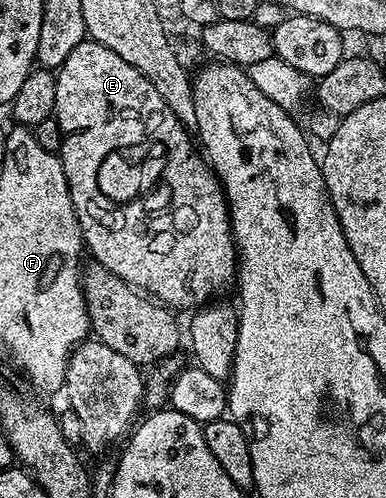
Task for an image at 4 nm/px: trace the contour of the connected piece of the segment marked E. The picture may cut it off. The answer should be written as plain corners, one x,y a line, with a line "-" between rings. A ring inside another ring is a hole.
84,39
81,43
77,43
77,47
73,47
73,52
69,55
69,59
65,59
65,63
55,73
55,82
57,83
57,99
55,100
55,112
53,114
55,122
61,127
63,132
63,142
59,148
59,158
63,160
63,170
65,171
65,179
69,183
69,195
73,199
73,211
77,215
77,223
81,227
83,232
83,243
88,254
91,253
98,264
104,265
109,271
113,271
113,275
117,275
122,281
127,281
129,284
134,285
136,289
142,291
144,294
150,295
152,298
158,299
162,304
170,307
172,310
180,311
179,309
187,309
186,311
194,310
196,307
202,307
212,300
227,284
234,282
237,277
237,250
235,248
235,237
231,233
231,211
227,207
227,196
223,193
223,186
219,184
219,179
215,175
214,169
205,160
204,154
197,148
196,142
189,134
188,126
182,125
177,119
177,115
173,115
173,111
169,111
169,103
165,103
165,99
161,99
161,95
157,92
157,87
153,87
153,83
149,83
149,79
145,79
145,75
141,75
141,71
137,71
137,67
133,67
129,63
125,63
125,59
121,59
121,55
117,55
117,51
109,51
109,47
105,47
101,43
92,41
90,39
-
113,129
119,129
115,131
115,137
123,139
125,143
131,143
133,147
133,141
137,143
135,145
135,157
131,153
131,157
125,157
129,161
129,165
137,159
139,155
139,169
133,167
137,173
139,173
139,201
145,201
149,199
155,191
157,191
157,185
161,181
161,175
163,175
163,161
167,159
167,253
149,253
145,247
139,247
139,245
131,245
131,243
123,243
123,233
117,233
117,225
111,221
105,221
105,223
99,223
97,221
97,213
101,213
101,209
105,205
101,205
101,199
107,203
107,213
117,209
105,195
105,191
101,189
101,183
97,183
97,163
101,161
107,161
113,153

